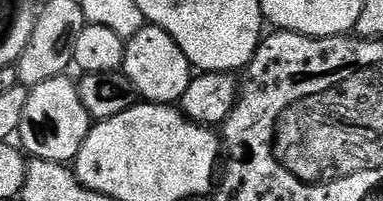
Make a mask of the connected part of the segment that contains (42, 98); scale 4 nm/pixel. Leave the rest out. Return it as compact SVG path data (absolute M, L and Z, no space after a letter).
M64 76L45 80L45 84L37 84L27 91L17 138L23 141L22 149L31 158L71 164L81 152L81 144L91 130L93 120L89 112L85 112L85 104L81 104L78 85L69 79Z

